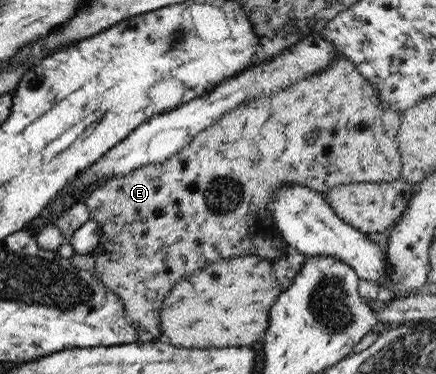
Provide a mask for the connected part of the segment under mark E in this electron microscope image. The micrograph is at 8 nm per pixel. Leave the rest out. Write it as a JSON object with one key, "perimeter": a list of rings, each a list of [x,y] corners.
{"perimeter":[[[338,52],[335,57],[331,58],[333,61],[319,73],[313,73],[310,77],[303,77],[296,83],[272,95],[253,97],[250,101],[241,103],[232,111],[227,111],[220,119],[216,119],[206,129],[198,132],[186,147],[183,147],[172,158],[156,164],[147,164],[124,175],[103,180],[101,181],[102,183],[98,183],[94,189],[86,191],[81,197],[81,201],[88,208],[90,220],[96,222],[101,230],[100,240],[98,240],[97,246],[91,251],[95,263],[92,275],[120,299],[125,319],[132,322],[133,326],[136,326],[141,331],[143,339],[158,339],[158,341],[162,339],[162,337],[158,337],[160,335],[159,315],[162,300],[165,299],[168,292],[180,280],[186,278],[187,275],[192,274],[195,270],[202,269],[219,259],[234,257],[235,255],[257,255],[272,262],[284,254],[281,247],[285,245],[285,241],[281,239],[280,233],[273,224],[271,211],[267,207],[269,205],[268,202],[270,202],[270,196],[278,188],[282,188],[286,184],[299,184],[314,192],[322,193],[345,184],[374,183],[383,185],[384,183],[400,179],[402,163],[395,142],[400,114],[392,109],[387,109],[379,101],[371,83],[368,83],[367,79],[364,79],[364,76],[356,71],[349,59],[338,54]]]}

